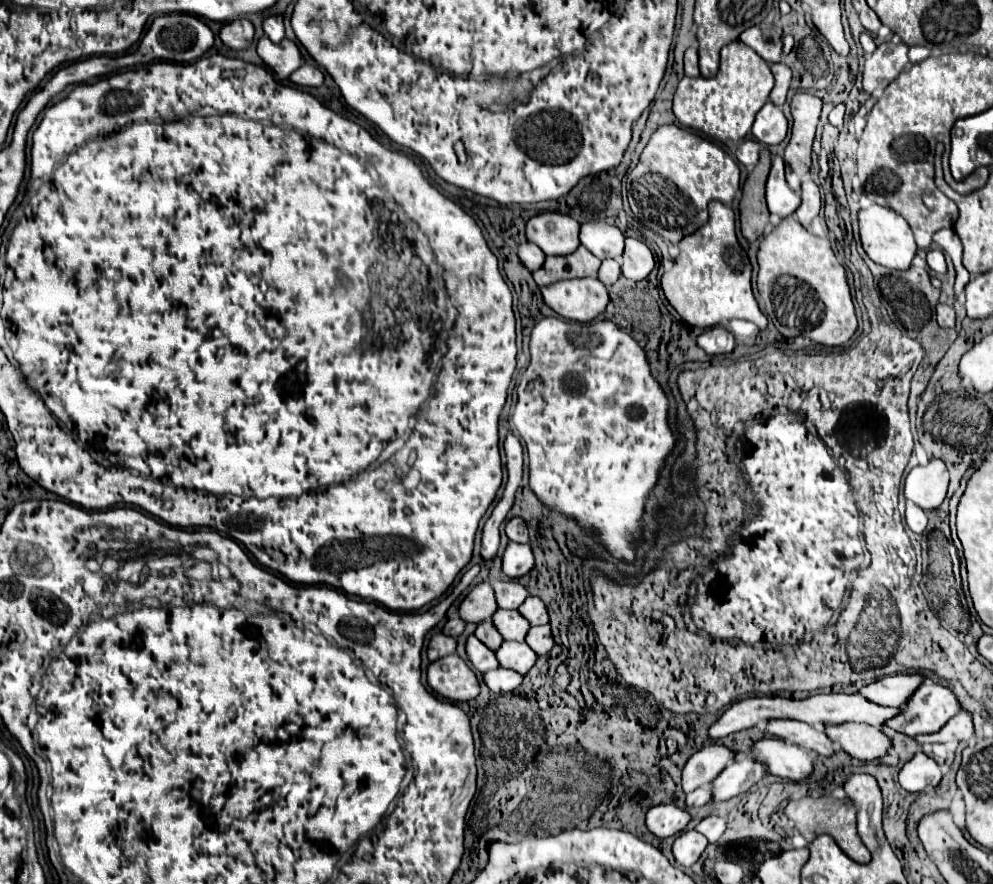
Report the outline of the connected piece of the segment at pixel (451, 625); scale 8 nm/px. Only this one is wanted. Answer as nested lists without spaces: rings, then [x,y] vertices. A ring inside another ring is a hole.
[[[453,618],[453,620],[447,620],[447,624],[443,626],[443,634],[457,638],[463,632],[463,628],[465,628],[465,622],[461,618]]]

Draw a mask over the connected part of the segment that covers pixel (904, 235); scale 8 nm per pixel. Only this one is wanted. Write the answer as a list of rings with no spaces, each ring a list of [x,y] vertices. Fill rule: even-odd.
[[[871,206],[867,210],[861,210],[859,212],[859,234],[861,234],[863,250],[875,264],[881,264],[891,270],[907,270],[911,266],[911,260],[917,252],[917,244],[913,240],[913,232],[909,224],[897,212],[883,208],[883,206]]]

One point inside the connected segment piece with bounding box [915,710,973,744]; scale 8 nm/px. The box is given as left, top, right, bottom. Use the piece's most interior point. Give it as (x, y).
(960, 727)

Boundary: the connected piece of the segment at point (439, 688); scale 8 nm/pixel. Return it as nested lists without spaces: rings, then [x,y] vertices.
[[[457,654],[431,662],[427,668],[427,684],[439,696],[453,702],[475,700],[479,694],[479,680],[475,672]]]

